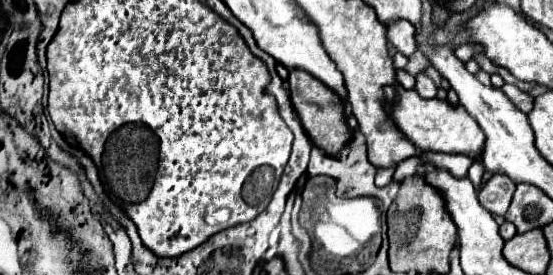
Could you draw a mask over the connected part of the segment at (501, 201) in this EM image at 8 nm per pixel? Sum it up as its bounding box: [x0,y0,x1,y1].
[478,174,516,216]

